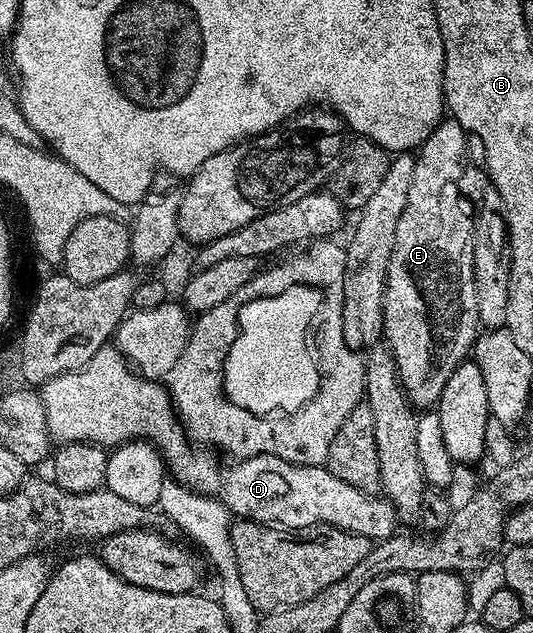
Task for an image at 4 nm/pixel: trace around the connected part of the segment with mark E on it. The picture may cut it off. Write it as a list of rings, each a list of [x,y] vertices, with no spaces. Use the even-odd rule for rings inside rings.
[[[451,118],[441,119],[436,125],[436,129],[431,132],[420,145],[415,153],[416,165],[414,166],[414,178],[410,178],[410,194],[406,198],[406,210],[402,210],[402,218],[398,218],[398,230],[394,230],[394,248],[390,250],[390,266],[386,270],[386,290],[384,291],[384,330],[382,333],[383,343],[387,351],[392,353],[392,361],[396,364],[396,369],[400,375],[400,385],[404,387],[405,394],[408,395],[408,403],[416,410],[428,410],[439,404],[440,395],[446,386],[450,374],[464,360],[469,359],[472,345],[476,342],[480,319],[478,318],[478,298],[474,298],[474,230],[476,229],[476,211],[480,209],[480,204],[484,200],[484,190],[486,187],[486,172],[479,163],[468,157],[469,133],[464,131],[464,127]]]

